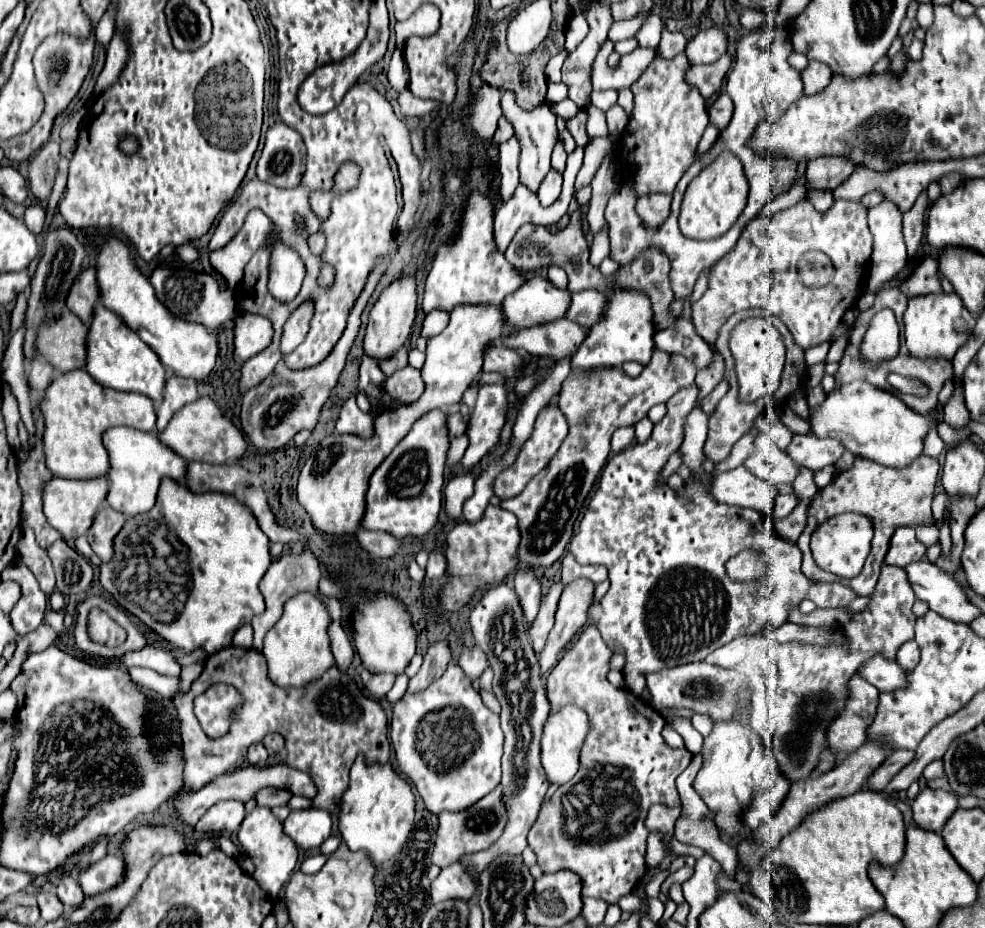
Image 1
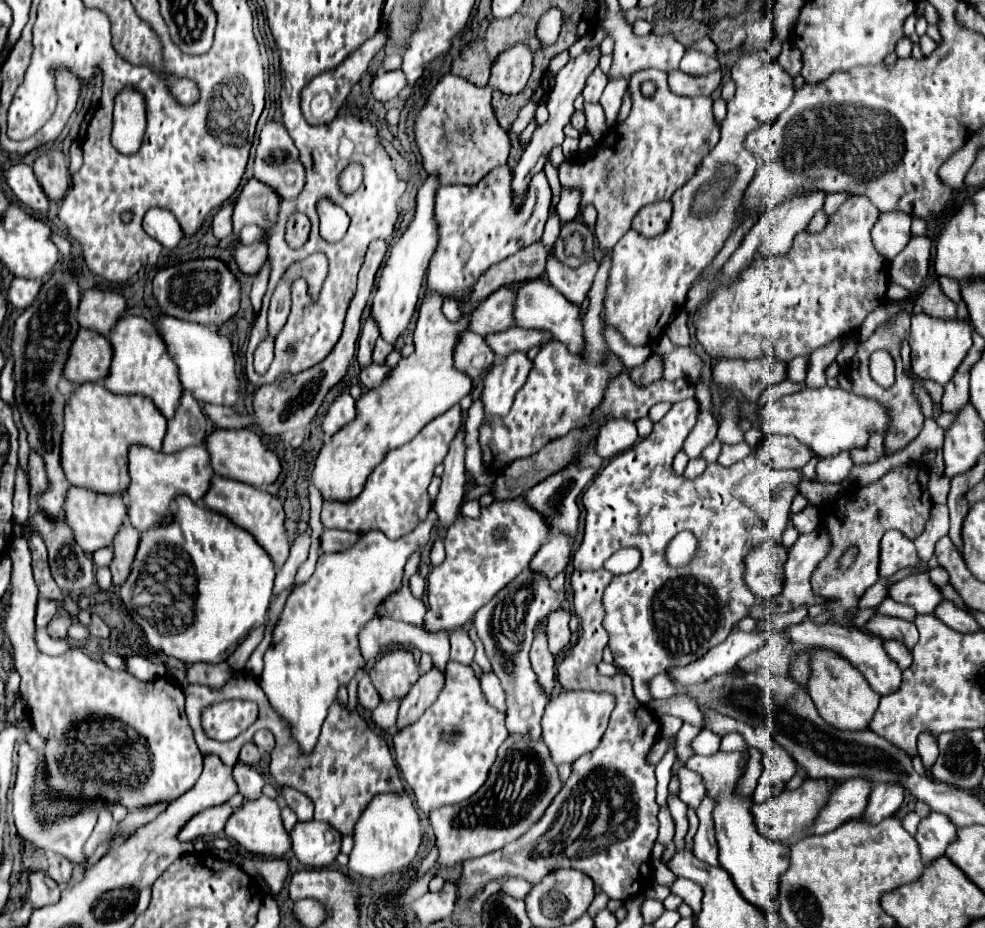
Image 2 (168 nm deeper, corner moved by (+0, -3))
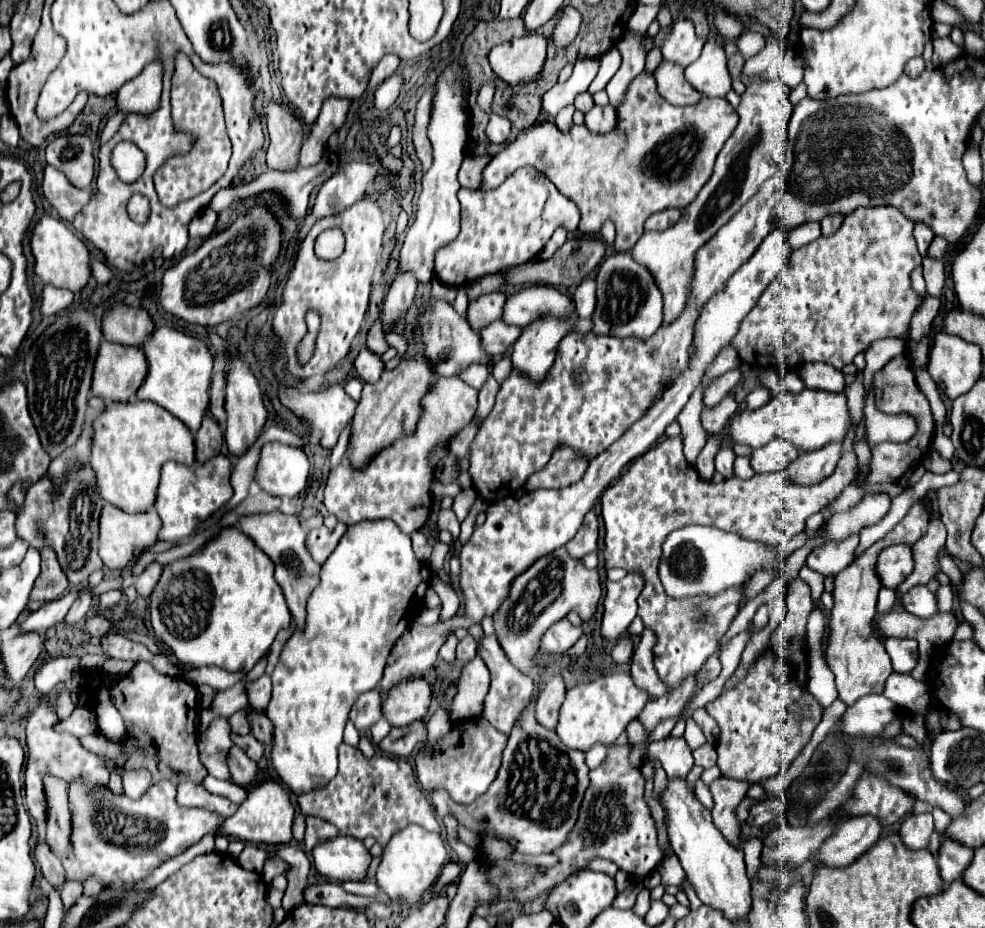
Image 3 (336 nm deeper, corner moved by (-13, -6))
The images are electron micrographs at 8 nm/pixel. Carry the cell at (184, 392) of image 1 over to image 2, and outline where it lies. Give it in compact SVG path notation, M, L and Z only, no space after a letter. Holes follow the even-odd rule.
M184 392L176 406L174 418L168 420L166 436L162 440L162 452L170 454L186 446L202 444L204 436L206 436L206 416L198 400L190 392Z

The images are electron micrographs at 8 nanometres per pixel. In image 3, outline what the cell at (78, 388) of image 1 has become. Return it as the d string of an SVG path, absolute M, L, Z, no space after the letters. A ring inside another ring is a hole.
M151 401L107 403L105 413L93 423L91 465L97 473L101 497L127 513L145 513L157 499L161 467L167 461L195 463L195 439L183 421Z

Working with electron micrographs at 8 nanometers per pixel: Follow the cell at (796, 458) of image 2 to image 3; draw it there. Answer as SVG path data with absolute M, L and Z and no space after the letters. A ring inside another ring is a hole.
M771 441L761 449L753 449L751 467L755 473L771 473L771 471L787 471L793 457L797 457L799 449L789 445L787 441Z

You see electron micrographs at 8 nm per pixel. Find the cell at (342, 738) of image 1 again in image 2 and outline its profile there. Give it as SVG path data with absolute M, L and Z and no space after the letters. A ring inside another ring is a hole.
M234 670L232 678L222 688L208 688L208 686L192 684L184 690L184 694L186 694L186 714L190 720L190 728L194 730L194 738L202 756L218 756L224 764L234 766L238 762L240 748L248 740L252 740L254 732L262 728L270 730L276 738L276 748L272 752L272 764L270 764L270 774L274 782L278 786L292 786L308 794L314 802L314 818L328 822L340 834L352 834L356 818L360 816L360 810L364 810L364 806L370 802L374 794L404 790L394 758L384 738L374 732L374 728L358 714L358 710L350 710L348 706L342 706L338 698L332 702L328 710L328 716L322 724L322 732L320 732L316 746L312 748L312 752L304 752L298 740L292 736L292 726L284 718L280 718L280 714L270 706L266 694L260 688L258 678L246 670ZM228 698L254 700L258 704L260 714L258 714L258 720L238 738L230 742L218 742L218 740L204 736L198 712L212 702L222 702Z

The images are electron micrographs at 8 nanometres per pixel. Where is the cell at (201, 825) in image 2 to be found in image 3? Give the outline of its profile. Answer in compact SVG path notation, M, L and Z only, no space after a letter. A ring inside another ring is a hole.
M81 779L69 783L69 807L73 813L69 857L63 859L65 879L85 881L97 877L101 885L129 885L151 875L163 861L181 855L223 819L217 813L181 807L175 801L177 787L163 779L151 785L141 799L133 801L125 793L115 795L109 787L87 785ZM119 821L119 831L117 831Z

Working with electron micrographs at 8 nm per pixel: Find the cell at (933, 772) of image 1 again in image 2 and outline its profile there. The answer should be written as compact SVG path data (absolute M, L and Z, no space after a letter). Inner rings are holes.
M920 740L918 742L918 754L922 758L922 764L926 770L930 770L930 766L936 762L938 758L938 744L934 740Z

